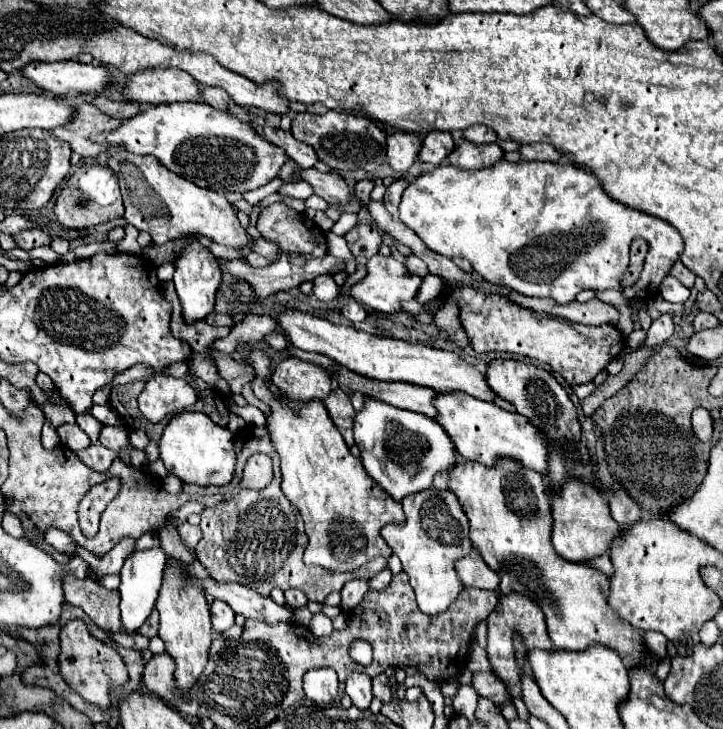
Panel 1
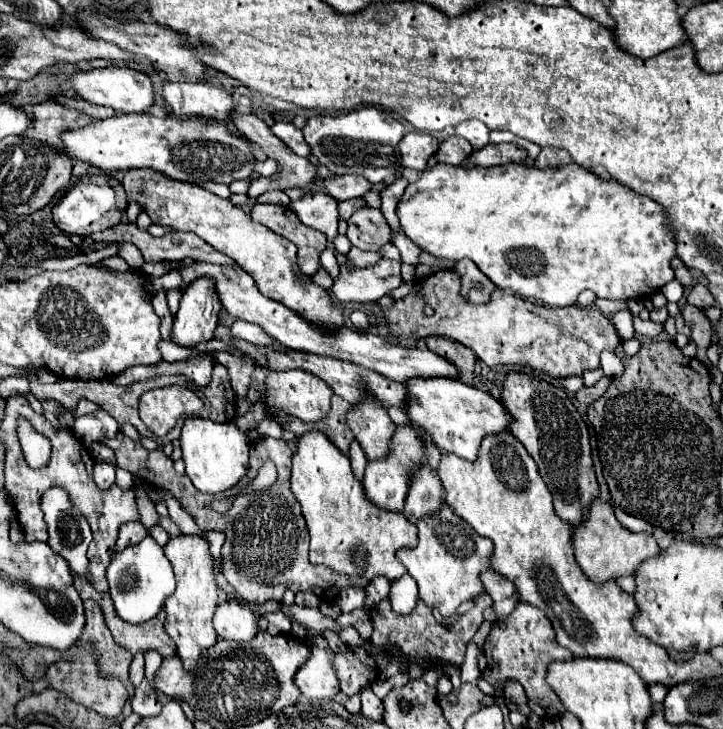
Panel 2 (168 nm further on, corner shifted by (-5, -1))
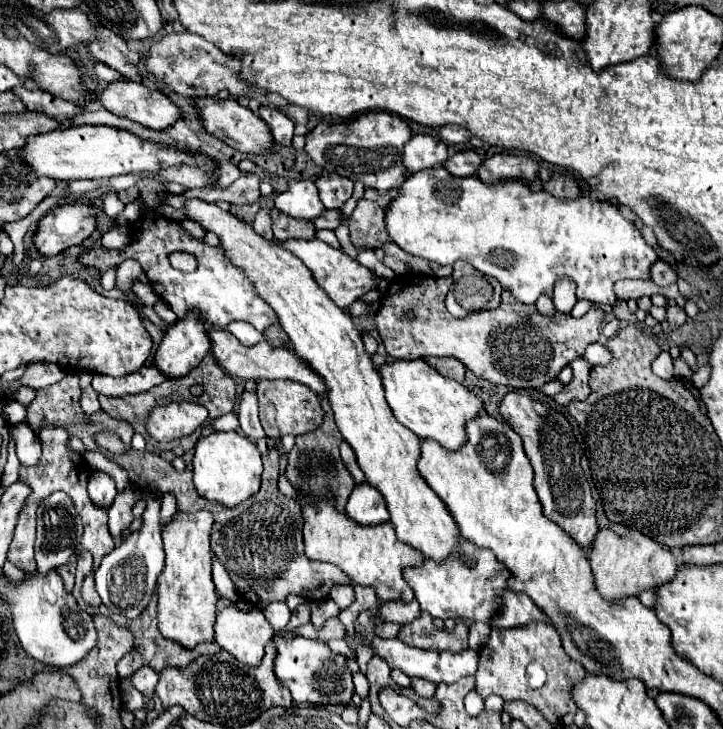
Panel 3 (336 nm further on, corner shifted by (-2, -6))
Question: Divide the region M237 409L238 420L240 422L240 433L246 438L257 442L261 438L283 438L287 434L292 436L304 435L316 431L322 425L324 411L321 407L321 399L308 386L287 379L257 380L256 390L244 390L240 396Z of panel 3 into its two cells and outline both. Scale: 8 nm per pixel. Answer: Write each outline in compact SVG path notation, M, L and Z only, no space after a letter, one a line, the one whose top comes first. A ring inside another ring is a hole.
M287 379L257 380L257 397L259 404L259 420L267 438L283 438L287 434L292 436L304 435L316 431L322 425L324 411L321 407L321 399L308 386Z
M244 390L240 396L237 409L238 420L240 422L240 433L246 438L257 442L261 438L266 438L259 420L259 404L256 390Z

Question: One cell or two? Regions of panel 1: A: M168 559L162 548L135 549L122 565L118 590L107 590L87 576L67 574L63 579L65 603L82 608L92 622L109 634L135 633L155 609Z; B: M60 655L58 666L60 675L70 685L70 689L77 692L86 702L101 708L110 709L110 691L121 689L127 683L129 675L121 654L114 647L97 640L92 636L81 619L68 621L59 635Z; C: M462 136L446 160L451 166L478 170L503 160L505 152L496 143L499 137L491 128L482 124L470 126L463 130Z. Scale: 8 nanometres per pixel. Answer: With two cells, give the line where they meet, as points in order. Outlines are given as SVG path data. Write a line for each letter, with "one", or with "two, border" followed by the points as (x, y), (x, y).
A: two, border (118, 590), (118, 607), (124, 631)
B: one
C: two, border (463, 139), (474, 143), (495, 143)

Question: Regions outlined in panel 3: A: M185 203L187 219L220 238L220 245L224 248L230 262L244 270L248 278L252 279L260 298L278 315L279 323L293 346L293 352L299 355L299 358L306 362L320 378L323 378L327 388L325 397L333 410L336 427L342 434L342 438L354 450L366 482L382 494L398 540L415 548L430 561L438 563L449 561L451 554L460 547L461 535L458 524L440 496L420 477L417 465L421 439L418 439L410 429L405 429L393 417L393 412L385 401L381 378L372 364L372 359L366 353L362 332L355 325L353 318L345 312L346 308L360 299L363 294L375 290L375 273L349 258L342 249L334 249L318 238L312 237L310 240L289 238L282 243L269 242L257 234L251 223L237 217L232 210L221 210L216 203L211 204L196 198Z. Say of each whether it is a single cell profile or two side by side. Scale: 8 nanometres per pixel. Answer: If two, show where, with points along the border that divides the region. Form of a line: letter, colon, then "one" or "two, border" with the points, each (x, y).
A: two, border (281, 243), (283, 247), (291, 251), (301, 261), (315, 283), (327, 296), (344, 310)

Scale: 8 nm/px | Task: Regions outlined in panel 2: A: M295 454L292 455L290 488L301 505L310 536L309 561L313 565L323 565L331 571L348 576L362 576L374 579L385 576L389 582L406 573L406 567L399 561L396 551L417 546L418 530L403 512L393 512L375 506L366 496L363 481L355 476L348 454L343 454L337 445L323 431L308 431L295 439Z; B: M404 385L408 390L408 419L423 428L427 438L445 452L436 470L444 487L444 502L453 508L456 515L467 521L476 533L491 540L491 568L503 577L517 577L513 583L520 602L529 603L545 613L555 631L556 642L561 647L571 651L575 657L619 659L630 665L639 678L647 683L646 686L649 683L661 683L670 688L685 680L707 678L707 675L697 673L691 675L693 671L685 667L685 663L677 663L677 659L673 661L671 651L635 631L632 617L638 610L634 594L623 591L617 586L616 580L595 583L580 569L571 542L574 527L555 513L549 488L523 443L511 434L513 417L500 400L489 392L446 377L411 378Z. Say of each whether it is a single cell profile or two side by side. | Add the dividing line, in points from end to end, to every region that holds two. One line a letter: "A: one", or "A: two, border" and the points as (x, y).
A: one
B: two, border (509, 430), (487, 435), (481, 441), (475, 460), (467, 460), (452, 452), (445, 452)

